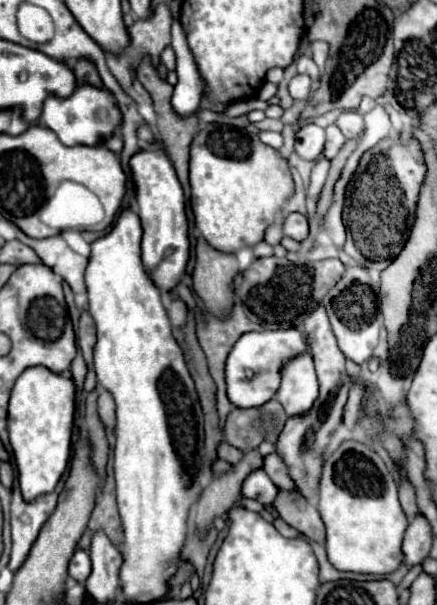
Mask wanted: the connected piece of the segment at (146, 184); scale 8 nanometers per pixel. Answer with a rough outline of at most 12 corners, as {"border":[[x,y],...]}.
{"border":[[137,151],[131,179],[143,265],[173,289],[189,259],[185,199],[163,151]]}

